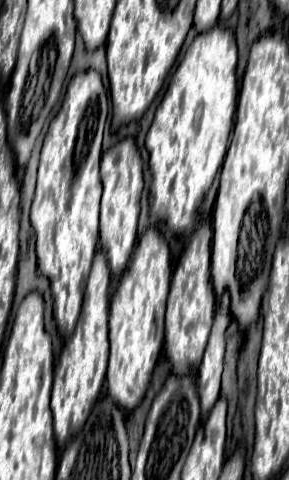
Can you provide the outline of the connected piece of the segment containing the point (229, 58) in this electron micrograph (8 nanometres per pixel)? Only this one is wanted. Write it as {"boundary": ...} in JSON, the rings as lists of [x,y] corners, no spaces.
{"boundary":[[[214,26],[198,34],[172,74],[146,134],[146,148],[158,150],[150,162],[154,172],[150,186],[152,214],[168,216],[168,224],[176,234],[192,230],[202,196],[224,162],[238,98],[236,60],[236,38],[230,28]]]}

